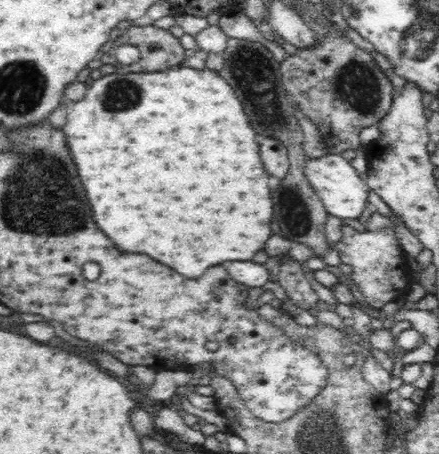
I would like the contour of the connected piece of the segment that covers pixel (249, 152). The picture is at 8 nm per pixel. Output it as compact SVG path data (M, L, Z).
M177 65L167 70L135 73L121 70L118 73L107 74L99 79L89 80L86 95L83 100L67 103L68 111L63 132L77 166L77 174L87 192L95 224L115 242L115 246L123 252L139 252L147 254L161 264L177 270L179 274L191 279L199 278L207 268L217 266L227 260L251 260L257 250L263 248L271 234L271 218L273 218L273 202L269 194L269 176L263 170L259 148L255 144L255 132L249 124L249 118L233 94L233 88L220 75L208 68L193 69Z

